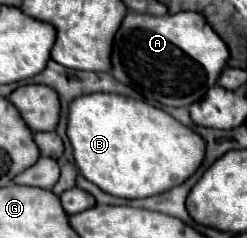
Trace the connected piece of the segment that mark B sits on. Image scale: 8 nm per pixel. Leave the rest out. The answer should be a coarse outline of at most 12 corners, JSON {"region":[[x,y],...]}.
{"region":[[121,94],[69,106],[81,174],[119,198],[183,184],[205,140]]}

